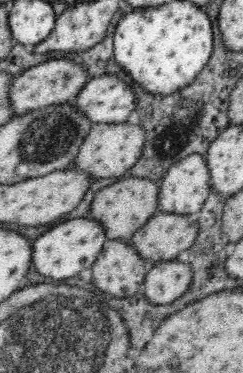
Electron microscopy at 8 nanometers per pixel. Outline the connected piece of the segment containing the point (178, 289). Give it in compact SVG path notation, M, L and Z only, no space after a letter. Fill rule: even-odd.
M177 258L150 265L144 277L144 292L152 304L168 304L180 298L191 285L193 268Z

